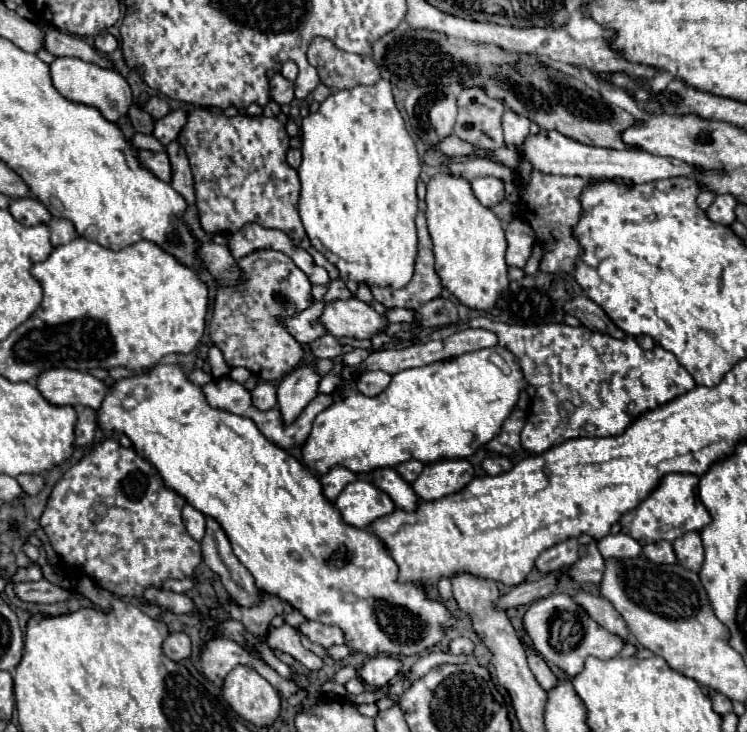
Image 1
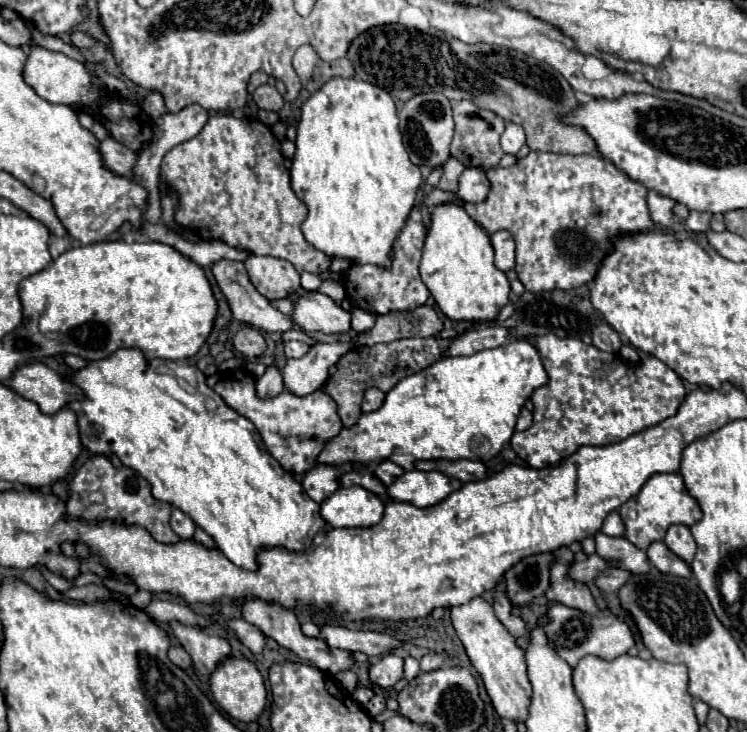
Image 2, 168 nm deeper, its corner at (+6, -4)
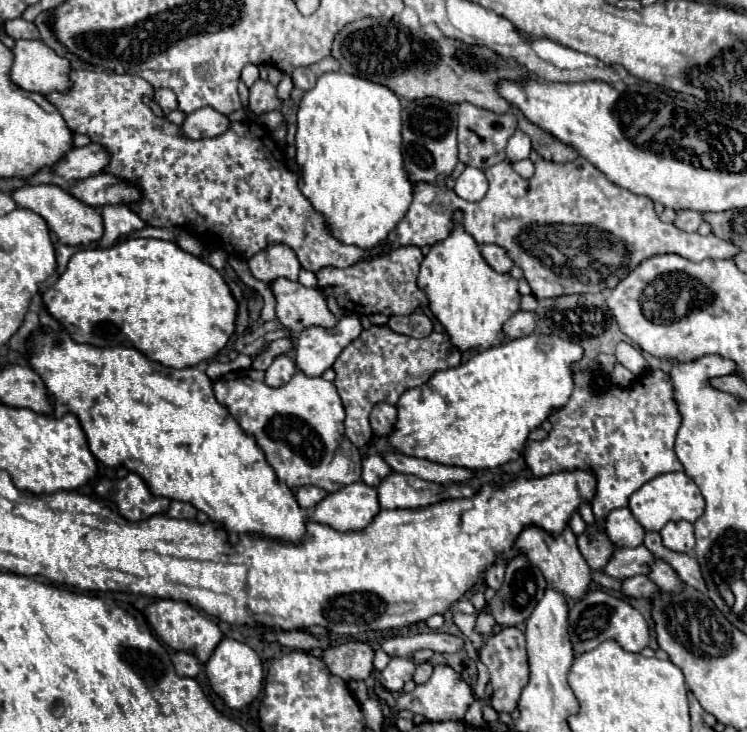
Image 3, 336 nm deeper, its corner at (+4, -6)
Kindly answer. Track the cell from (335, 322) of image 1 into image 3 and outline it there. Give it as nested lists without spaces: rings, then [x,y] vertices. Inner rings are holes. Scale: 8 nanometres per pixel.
[[[276,278],[270,282],[270,290],[276,298],[276,318],[284,328],[302,332],[308,326],[336,326],[338,318],[328,310],[326,298],[316,288],[306,288],[288,278]]]

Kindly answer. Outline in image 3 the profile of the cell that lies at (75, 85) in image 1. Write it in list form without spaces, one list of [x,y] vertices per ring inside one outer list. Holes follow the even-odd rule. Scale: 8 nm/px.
[[[16,40],[12,54],[14,62],[10,68],[10,78],[22,90],[36,94],[68,90],[68,60],[56,56],[56,52],[40,40]]]

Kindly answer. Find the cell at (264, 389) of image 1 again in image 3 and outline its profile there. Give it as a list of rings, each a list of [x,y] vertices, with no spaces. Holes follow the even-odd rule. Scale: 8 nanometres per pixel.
[[[278,356],[272,366],[266,370],[266,384],[268,386],[284,386],[296,374],[296,364],[288,356]]]

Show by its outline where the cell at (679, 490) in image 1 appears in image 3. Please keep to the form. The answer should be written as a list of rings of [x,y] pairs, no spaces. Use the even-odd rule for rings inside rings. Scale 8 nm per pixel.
[[[670,472],[670,474],[660,474],[658,478],[646,482],[640,490],[636,490],[630,496],[628,506],[636,516],[636,520],[644,526],[644,530],[658,532],[670,520],[696,522],[704,512],[704,498],[692,478],[688,478],[684,472]]]

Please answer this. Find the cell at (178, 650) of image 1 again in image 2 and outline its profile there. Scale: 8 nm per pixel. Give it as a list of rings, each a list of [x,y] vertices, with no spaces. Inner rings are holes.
[[[172,646],[170,650],[168,650],[168,658],[176,664],[176,666],[180,666],[180,668],[188,668],[192,662],[190,662],[190,656],[188,656],[188,652],[182,648],[182,646]]]

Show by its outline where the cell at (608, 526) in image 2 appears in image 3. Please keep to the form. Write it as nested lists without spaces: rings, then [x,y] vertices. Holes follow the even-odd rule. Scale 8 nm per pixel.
[[[630,508],[612,510],[606,516],[606,532],[616,546],[640,546],[644,542],[642,524],[632,516]]]

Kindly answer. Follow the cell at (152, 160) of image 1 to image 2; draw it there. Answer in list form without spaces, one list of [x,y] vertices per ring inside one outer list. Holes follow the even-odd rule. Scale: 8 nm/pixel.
[[[110,136],[100,142],[100,150],[106,168],[110,168],[114,174],[132,178],[132,164],[136,164],[136,156],[138,156],[136,152],[132,152],[130,148],[126,148],[124,144],[116,142]]]

